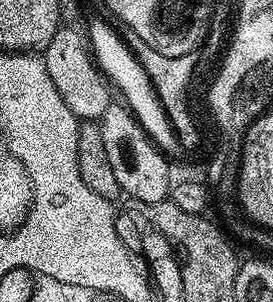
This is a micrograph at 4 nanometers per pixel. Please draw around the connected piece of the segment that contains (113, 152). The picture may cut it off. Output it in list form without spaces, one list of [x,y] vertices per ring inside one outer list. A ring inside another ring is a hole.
[[[121,101],[110,102],[107,113],[101,115],[99,122],[103,146],[107,148],[107,158],[111,160],[111,169],[115,172],[122,192],[126,196],[130,195],[137,203],[166,202],[171,195],[170,160],[149,139],[130,107]]]

